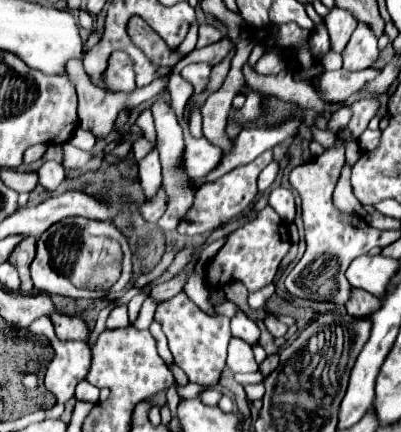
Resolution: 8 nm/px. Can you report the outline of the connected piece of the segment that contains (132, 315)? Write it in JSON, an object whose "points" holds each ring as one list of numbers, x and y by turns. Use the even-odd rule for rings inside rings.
{"points":[[137,294,137,296,135,296,135,298,131,298,131,302,127,304,128,316,132,324,138,317,141,304,143,304,143,300,145,300,145,298,147,298,147,294]]}

